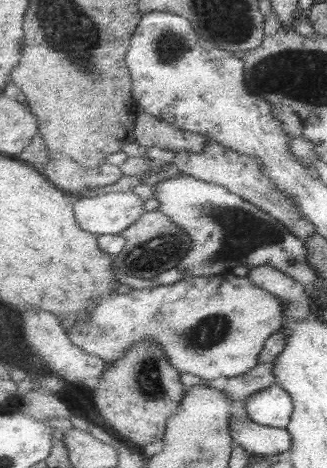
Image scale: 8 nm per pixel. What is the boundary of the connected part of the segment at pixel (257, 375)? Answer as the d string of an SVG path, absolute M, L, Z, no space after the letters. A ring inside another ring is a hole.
M274 362L260 363L254 369L251 369L249 373L240 377L229 378L223 393L229 399L233 399L233 414L231 415L231 419L248 420L248 399L253 394L270 388L276 383L278 381L276 381L276 374L274 374Z

